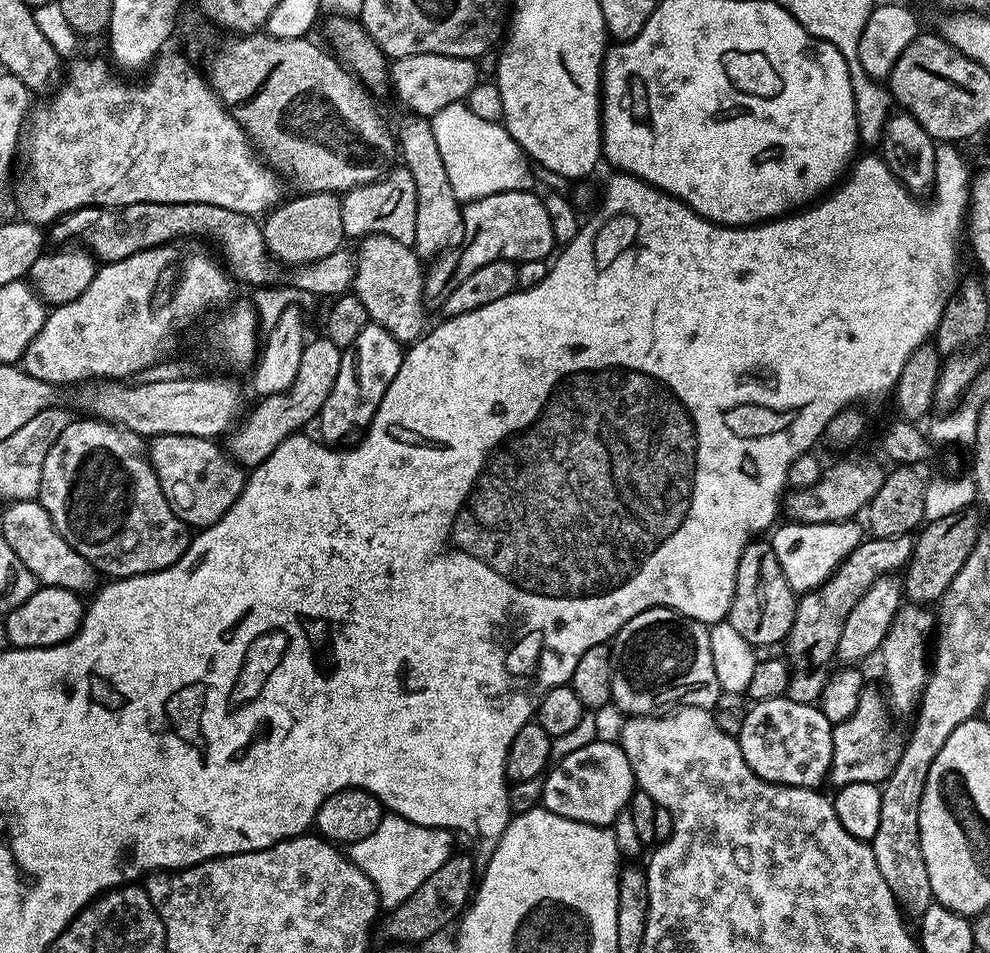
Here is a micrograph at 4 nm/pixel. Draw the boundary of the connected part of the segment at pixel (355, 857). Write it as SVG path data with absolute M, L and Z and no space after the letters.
M385 814L374 834L347 845L346 855L366 878L370 878L374 891L380 896L381 909L391 910L406 902L434 870L454 855L452 839L453 833L447 828L418 826L401 816Z

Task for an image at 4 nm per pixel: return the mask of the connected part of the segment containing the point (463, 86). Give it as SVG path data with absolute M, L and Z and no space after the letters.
M414 54L390 64L390 85L396 96L417 117L431 118L442 106L467 101L470 90L478 82L477 61L450 58L446 54Z

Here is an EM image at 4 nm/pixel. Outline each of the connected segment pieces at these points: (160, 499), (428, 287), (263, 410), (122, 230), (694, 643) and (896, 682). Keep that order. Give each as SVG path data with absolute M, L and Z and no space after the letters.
M95 418L83 419L69 419L66 430L62 430L62 434L58 434L58 442L54 442L54 446L50 446L50 454L46 454L46 462L42 466L42 482L40 483L38 499L46 510L46 514L50 514L50 522L54 522L54 526L63 540L70 542L70 546L74 550L78 550L78 554L82 554L82 558L90 561L95 566L97 573L104 575L105 572L105 577L137 576L138 574L150 574L163 568L169 568L174 562L178 562L178 558L182 558L182 554L188 549L190 528L183 520L176 517L170 502L162 494L158 474L153 470L152 463L148 461L148 444L145 437L134 434L130 429L123 428L120 424L107 424L105 420Z
M532 190L527 192L503 192L502 194L490 194L481 200L467 201L462 208L464 217L462 247L455 253L455 255L457 254L456 260L452 257L452 254L444 254L431 261L424 277L425 301L443 301L448 289L458 286L458 282L462 282L462 278L474 274L474 270L478 270L478 266L486 266L486 262L494 262L495 260L510 260L513 262L548 260L557 247L554 238L554 226L550 226L550 214L546 214L543 199L539 195L536 197L534 193L535 191Z
M326 338L319 339L309 339L304 345L302 362L292 388L288 392L263 397L259 401L261 404L252 413L249 411L235 430L227 433L226 451L241 468L251 470L266 462L266 458L278 450L286 437L297 435L303 429L300 428L303 424L308 424L311 420L313 423L319 417L326 398L330 398L330 390L334 390L338 366L342 366L342 349Z
M138 202L121 208L81 208L73 220L76 221L69 228L64 222L57 223L57 234L64 236L69 232L72 236L81 236L84 239L83 247L97 261L106 264L130 258L130 254L138 254L142 250L171 244L181 238L203 238L220 244L224 251L223 259L237 281L245 280L249 286L259 286L271 285L277 279L278 264L268 252L263 227L253 217L243 216L234 210L222 210L222 206Z
M651 608L626 622L610 641L612 703L625 717L662 716L678 708L715 709L722 699L718 677L714 675L714 657L710 654L709 625L683 616L673 608Z
M911 602L905 603L894 618L880 647L878 661L880 660L880 668L884 671L882 692L893 713L911 713L919 705L920 695L924 693L924 683L928 680L930 671L929 661L924 661L924 651L927 648L929 651L930 637L934 632L934 616L928 612L931 611L927 607Z

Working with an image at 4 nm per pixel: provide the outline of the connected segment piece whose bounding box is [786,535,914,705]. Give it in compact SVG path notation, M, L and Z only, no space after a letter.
M911 535L898 538L877 536L865 538L837 566L836 572L826 583L812 592L803 593L797 599L794 624L790 626L790 634L786 641L788 647L786 659L788 668L792 672L786 693L788 698L794 702L813 705L819 701L824 684L828 681L830 669L836 660L838 638L842 638L842 626L846 618L850 618L850 610L854 610L858 598L862 598L862 594L866 594L866 590L874 586L879 576L896 574L908 567L913 543Z

